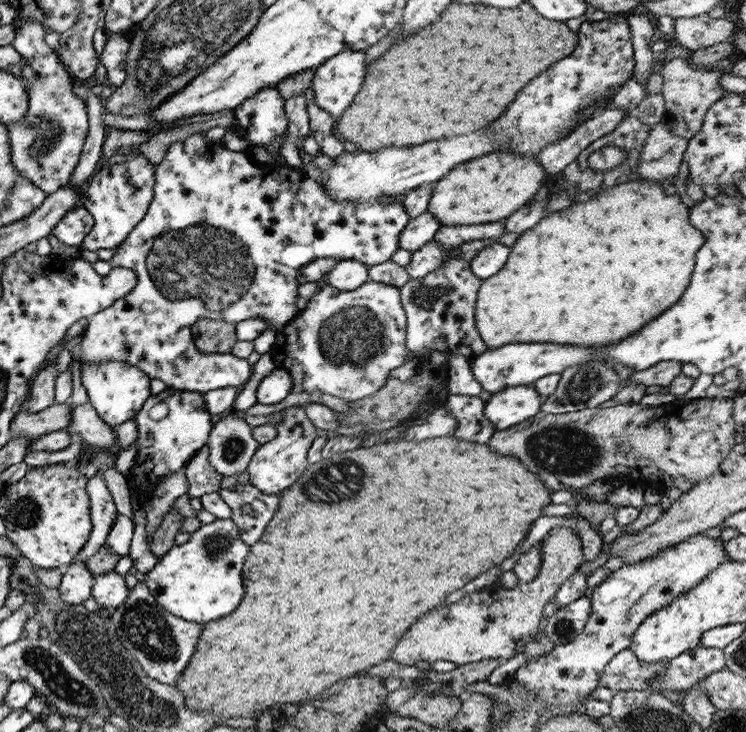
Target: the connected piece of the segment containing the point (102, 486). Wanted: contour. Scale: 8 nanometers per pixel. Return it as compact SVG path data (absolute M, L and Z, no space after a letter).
M97 471L96 476L89 480L88 490L94 492L90 496L90 518L92 519L92 532L88 542L84 544L81 552L78 552L74 562L86 563L98 550L103 548L108 532L112 530L118 511L116 510L113 498L106 494L106 484Z

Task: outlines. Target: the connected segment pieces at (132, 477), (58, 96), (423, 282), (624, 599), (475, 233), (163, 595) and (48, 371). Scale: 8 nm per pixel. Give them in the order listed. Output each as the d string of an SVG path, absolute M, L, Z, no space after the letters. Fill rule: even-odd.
M168 388L160 394L150 395L142 408L133 418L137 425L138 455L135 464L126 475L129 488L135 489L135 496L146 503L151 498L153 491L161 484L161 481L169 475L184 470L197 452L208 444L215 417L205 411L203 394L200 392L188 392L188 390L174 390ZM165 402L168 406L168 415L162 420L152 420L149 416L150 408L154 404Z
M26 20L15 31L12 45L22 55L26 65L40 75L40 79L28 90L30 100L26 116L18 122L6 124L6 128L14 167L22 177L48 195L68 184L88 136L89 120L86 100L73 92L77 81L69 78L56 51L44 41L44 33L42 23L37 20Z
M447 258L442 268L426 274L417 283L400 287L402 307L406 311L406 348L419 356L422 348L432 348L436 337L444 335L446 351L474 358L489 348L476 329L476 300L482 279L470 269L462 258Z
M700 533L664 549L645 562L623 565L594 588L590 596L592 612L579 636L568 644L555 645L546 656L526 662L508 681L520 681L526 689L530 689L530 693L536 693L539 700L547 704L545 711L587 699L598 686L605 665L632 644L632 634L640 622L656 610L666 608L672 600L696 588L708 574L730 562L721 538L710 538L706 533Z
M497 221L478 225L442 225L432 241L438 241L446 249L456 249L468 241L486 238L486 236L502 236L504 224L504 221Z
M230 519L214 520L210 524L202 524L200 528L189 534L189 540L179 545L176 544L166 555L159 558L158 564L144 573L144 585L156 597L168 612L174 616L189 620L190 622L202 623L224 618L230 612L234 612L244 598L244 581L242 580L242 568L249 556L251 547L242 542L235 522Z
M56 358L53 362L46 363L34 379L30 398L27 400L29 406L26 411L29 414L37 414L56 403L54 400L54 384L57 376Z

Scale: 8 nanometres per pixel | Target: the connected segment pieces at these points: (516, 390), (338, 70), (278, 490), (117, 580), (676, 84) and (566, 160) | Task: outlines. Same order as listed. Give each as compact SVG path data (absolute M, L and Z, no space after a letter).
M532 385L505 388L484 401L484 415L497 431L506 431L537 416L543 399Z
M346 49L326 60L316 70L311 85L315 104L339 120L354 97L366 76L366 55L363 50Z
M303 404L282 409L280 412L283 414L283 422L274 427L278 430L278 436L267 444L260 445L247 466L251 486L263 494L278 496L290 489L308 468L307 453L317 437L316 427L306 416Z
M114 570L93 577L92 596L100 604L101 613L108 613L118 608L126 600L129 590L124 581L124 575Z
M681 57L672 58L664 64L661 72L664 79L662 98L665 102L663 123L674 134L689 139L693 137L704 124L704 115L712 104L725 96L721 87L721 79L725 76L725 70L697 71L688 65L688 61Z
M606 108L588 121L584 121L580 126L576 126L570 134L566 135L564 139L560 139L558 143L544 147L536 155L536 159L542 163L542 167L546 169L546 174L562 172L570 162L574 162L578 158L578 154L582 150L588 148L589 144L604 135L609 135L618 126L618 123L630 114L630 112L626 114L620 109Z

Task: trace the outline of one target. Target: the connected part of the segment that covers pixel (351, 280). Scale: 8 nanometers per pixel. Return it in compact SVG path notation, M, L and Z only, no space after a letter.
M341 260L332 267L324 283L342 292L356 290L368 282L368 267L361 261Z

